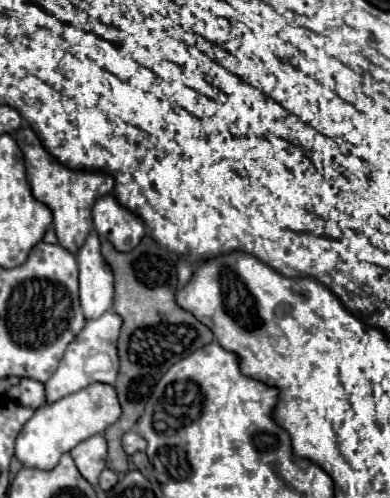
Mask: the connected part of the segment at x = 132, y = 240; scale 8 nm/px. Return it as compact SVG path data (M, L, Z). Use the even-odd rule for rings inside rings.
M103 195L93 205L93 223L99 235L107 237L117 251L133 251L145 235L143 221L117 203L113 195Z

